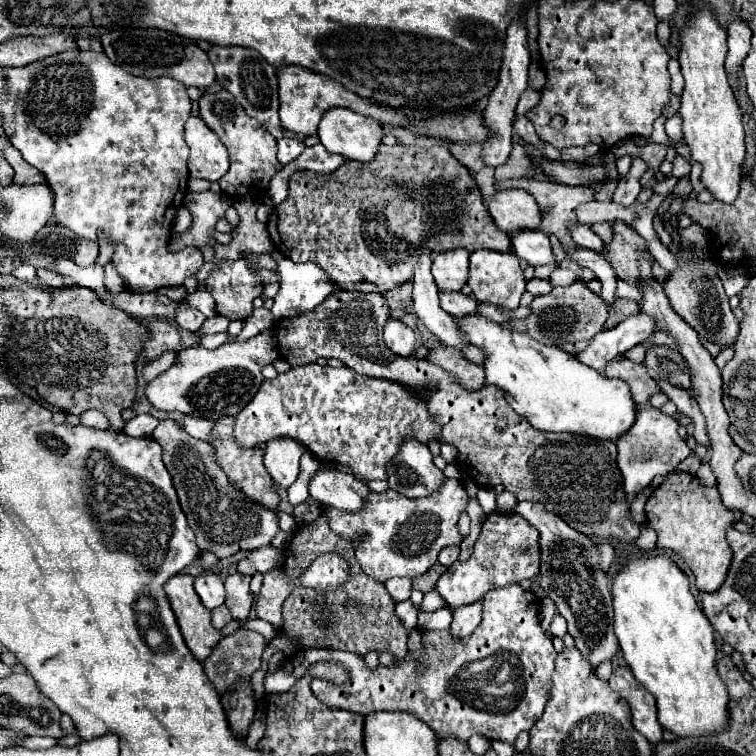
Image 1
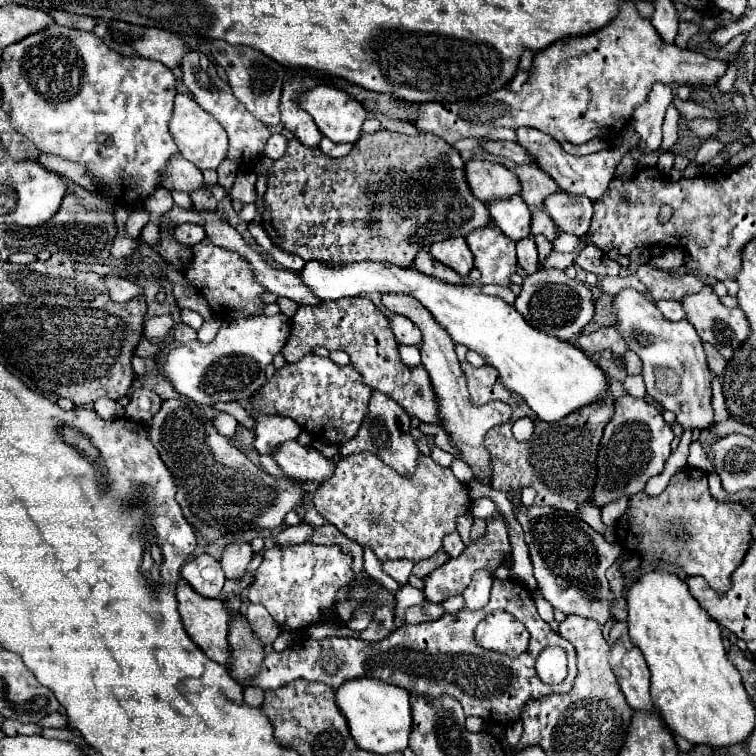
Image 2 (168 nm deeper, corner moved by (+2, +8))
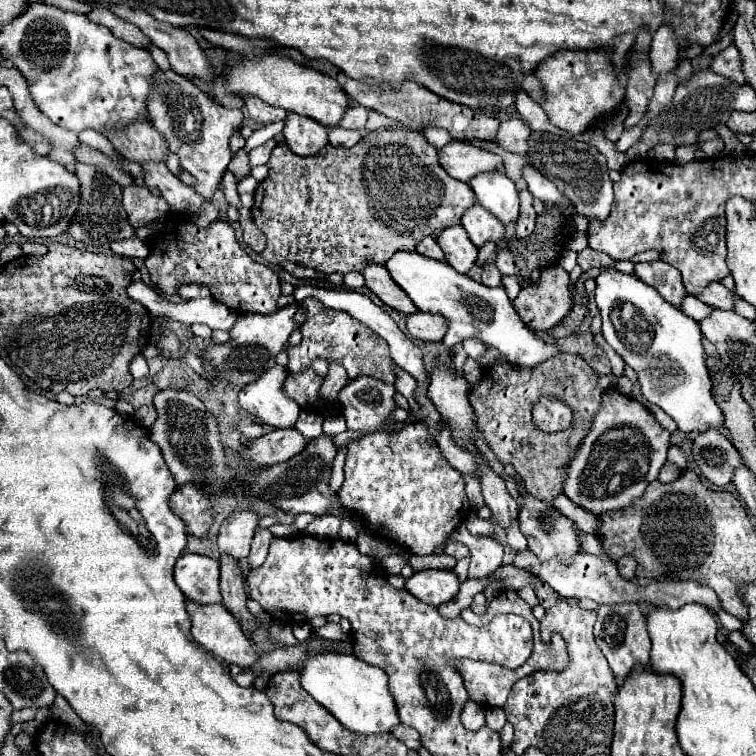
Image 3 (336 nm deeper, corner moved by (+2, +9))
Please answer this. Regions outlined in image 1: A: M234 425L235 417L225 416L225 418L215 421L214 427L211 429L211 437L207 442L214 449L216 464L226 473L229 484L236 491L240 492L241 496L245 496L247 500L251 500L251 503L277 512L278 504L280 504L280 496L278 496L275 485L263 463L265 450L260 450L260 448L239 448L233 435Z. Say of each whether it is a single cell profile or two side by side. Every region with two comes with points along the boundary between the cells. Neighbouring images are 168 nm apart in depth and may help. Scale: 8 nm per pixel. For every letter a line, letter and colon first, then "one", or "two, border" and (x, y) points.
A: one

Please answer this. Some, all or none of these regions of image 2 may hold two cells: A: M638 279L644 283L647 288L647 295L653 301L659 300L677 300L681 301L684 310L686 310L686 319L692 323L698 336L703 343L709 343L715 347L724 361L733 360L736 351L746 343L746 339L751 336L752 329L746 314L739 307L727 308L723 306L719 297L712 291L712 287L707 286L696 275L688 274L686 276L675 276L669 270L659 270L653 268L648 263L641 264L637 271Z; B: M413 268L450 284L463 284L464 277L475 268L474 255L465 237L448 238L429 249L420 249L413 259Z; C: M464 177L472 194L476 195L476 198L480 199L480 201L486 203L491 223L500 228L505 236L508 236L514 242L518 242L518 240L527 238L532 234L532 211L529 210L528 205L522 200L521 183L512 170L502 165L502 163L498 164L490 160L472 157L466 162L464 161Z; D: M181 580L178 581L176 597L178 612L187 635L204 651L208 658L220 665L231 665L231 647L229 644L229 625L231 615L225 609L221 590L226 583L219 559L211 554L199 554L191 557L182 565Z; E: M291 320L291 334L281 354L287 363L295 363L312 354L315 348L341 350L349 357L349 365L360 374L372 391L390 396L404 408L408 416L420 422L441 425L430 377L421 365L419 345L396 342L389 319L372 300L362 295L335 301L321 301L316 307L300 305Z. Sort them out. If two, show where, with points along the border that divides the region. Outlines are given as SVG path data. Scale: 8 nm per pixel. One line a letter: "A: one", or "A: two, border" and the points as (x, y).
A: two, border (707, 286), (704, 286), (696, 293), (686, 295), (680, 300)
B: two, border (429, 249), (429, 253), (432, 256), (451, 267), (463, 278)
C: two, border (520, 195), (515, 194), (494, 198), (490, 199), (487, 203)
D: two, border (181, 579), (202, 596), (221, 598)
E: two, border (397, 344), (396, 351), (399, 360), (406, 367), (413, 368), (420, 365)

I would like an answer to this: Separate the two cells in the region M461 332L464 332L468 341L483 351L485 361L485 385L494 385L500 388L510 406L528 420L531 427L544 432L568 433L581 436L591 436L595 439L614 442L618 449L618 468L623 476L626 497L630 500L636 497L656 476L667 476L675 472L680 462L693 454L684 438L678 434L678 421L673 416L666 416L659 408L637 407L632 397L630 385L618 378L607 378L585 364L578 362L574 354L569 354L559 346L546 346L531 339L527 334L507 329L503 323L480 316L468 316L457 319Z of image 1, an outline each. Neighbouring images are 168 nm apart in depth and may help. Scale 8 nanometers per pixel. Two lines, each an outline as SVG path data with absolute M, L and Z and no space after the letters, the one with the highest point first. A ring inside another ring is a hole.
M480 313L475 316L468 316L465 319L457 319L457 324L460 326L461 332L464 332L468 341L477 346L477 348L483 351L485 355L485 361L483 363L483 368L485 368L485 385L494 385L500 388L510 406L520 414L523 418L528 420L528 423L531 424L531 427L536 428L536 430L543 430L544 432L556 432L556 433L568 433L581 436L591 436L595 439L616 442L618 439L621 439L627 435L630 428L633 428L634 422L637 419L637 404L632 397L632 391L630 390L630 385L618 378L607 378L605 374L600 374L590 367L586 367L585 364L578 362L574 354L569 354L562 350L559 346L546 346L540 344L539 342L531 339L527 334L522 334L515 330L507 329L506 325L503 323L492 322L492 320L485 318L485 316L480 316Z
M637 407L637 419L625 437L615 444L618 449L618 468L623 476L626 497L630 500L636 497L656 476L667 476L675 472L680 462L693 454L684 438L678 434L678 421L673 416L666 416L659 408Z

